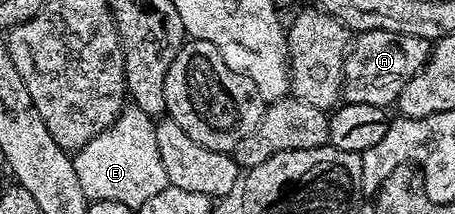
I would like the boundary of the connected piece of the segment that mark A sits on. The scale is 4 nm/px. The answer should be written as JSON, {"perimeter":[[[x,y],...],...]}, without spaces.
{"perimeter":[[[366,31],[357,33],[344,57],[344,102],[391,107],[406,84],[428,63],[433,43],[418,36],[398,35],[396,32]]]}

